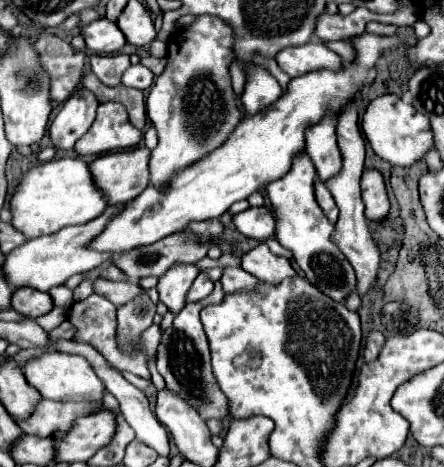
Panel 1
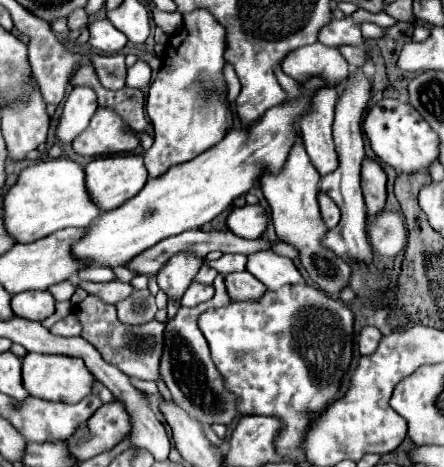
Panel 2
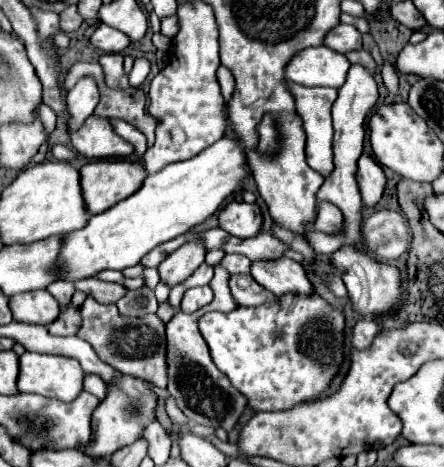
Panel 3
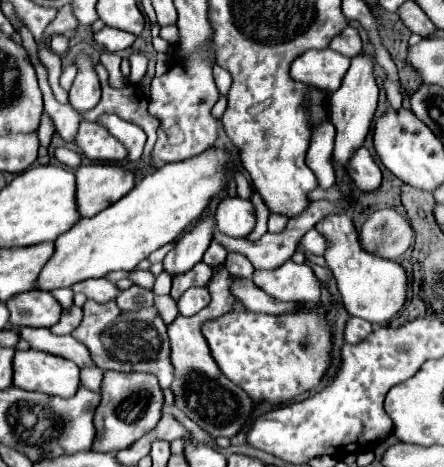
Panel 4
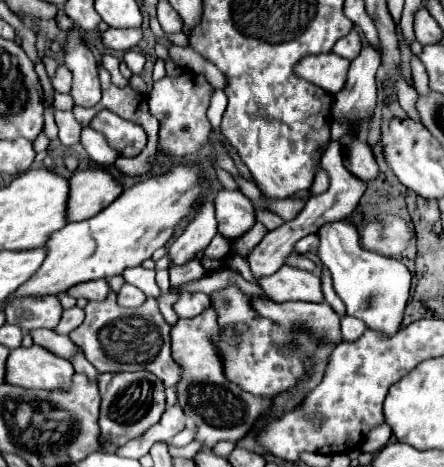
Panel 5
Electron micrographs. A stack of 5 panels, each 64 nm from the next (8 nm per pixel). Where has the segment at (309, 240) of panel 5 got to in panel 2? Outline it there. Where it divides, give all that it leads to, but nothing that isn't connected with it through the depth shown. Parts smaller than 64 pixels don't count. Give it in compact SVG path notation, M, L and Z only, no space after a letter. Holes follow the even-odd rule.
M362 68L350 72L346 86L336 102L336 116L334 116L334 144L338 152L338 168L324 176L320 182L320 192L330 196L342 212L342 220L338 228L326 232L322 246L332 250L338 256L348 256L350 260L372 264L372 248L366 238L366 206L362 200L360 190L360 164L364 160L364 132L362 132L362 116L372 100L372 82L364 76Z

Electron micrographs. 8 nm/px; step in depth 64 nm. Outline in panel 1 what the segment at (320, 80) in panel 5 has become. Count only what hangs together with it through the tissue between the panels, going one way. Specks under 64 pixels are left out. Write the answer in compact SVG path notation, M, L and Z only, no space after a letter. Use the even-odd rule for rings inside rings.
M308 42L304 46L284 48L276 56L276 62L290 78L316 70L338 72L344 68L344 60L336 52L326 48L322 42Z

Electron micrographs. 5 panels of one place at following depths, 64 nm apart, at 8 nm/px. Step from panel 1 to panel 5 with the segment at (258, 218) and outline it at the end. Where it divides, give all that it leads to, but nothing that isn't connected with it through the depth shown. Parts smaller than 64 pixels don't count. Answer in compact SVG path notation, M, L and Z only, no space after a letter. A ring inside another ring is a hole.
M220 190L216 196L216 220L224 238L240 238L256 222L252 202L240 190Z

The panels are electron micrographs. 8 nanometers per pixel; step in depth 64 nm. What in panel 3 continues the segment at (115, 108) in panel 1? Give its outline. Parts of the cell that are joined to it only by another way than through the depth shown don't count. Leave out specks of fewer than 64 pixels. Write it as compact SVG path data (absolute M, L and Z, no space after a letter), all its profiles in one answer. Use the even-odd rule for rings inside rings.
M90 116L70 138L74 150L90 160L132 156L132 146L112 130L108 118Z

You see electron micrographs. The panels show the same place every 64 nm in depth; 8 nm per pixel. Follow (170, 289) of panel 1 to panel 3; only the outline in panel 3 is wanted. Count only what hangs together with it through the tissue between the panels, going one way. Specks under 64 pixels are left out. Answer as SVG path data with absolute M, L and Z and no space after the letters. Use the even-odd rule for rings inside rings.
M200 238L182 244L158 266L160 278L170 286L186 280L204 262L204 254L206 254L206 248Z

